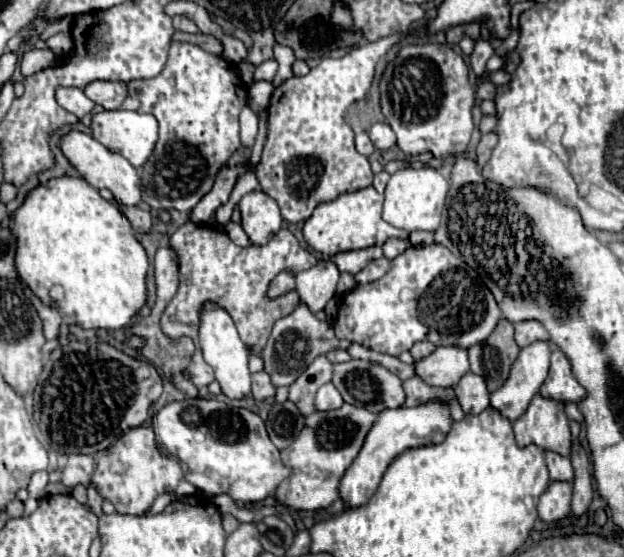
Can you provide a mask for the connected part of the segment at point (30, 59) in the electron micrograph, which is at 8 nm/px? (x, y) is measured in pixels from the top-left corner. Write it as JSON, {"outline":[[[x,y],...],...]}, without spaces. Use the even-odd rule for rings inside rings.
{"outline":[[[26,50],[22,54],[22,76],[30,76],[34,72],[40,72],[42,68],[54,66],[58,62],[56,54],[52,50]]]}

